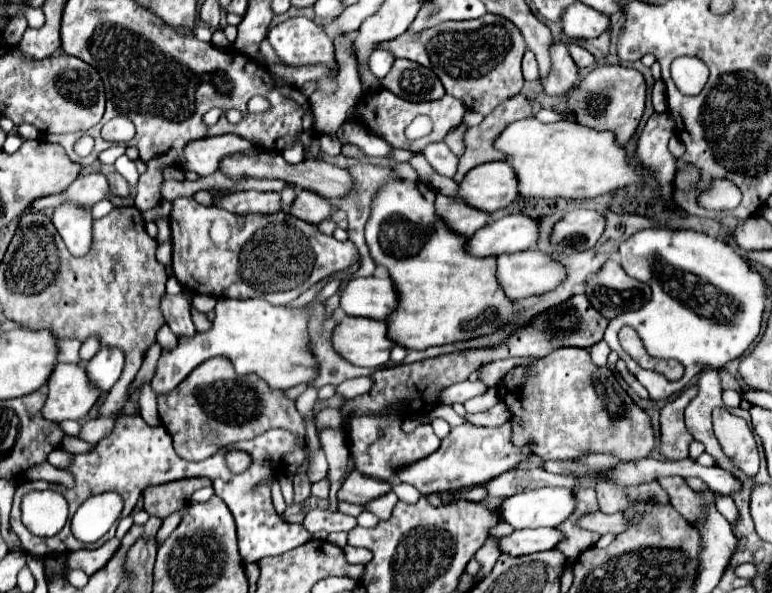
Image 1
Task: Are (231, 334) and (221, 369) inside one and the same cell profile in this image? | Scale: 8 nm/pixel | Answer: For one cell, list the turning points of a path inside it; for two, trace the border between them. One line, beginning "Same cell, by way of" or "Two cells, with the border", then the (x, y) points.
Two cells, with the border (203, 363), (204, 361), (210, 360), (212, 357), (225, 357), (227, 358), (227, 360), (231, 361), (231, 364), (234, 366), (235, 372), (240, 376)

